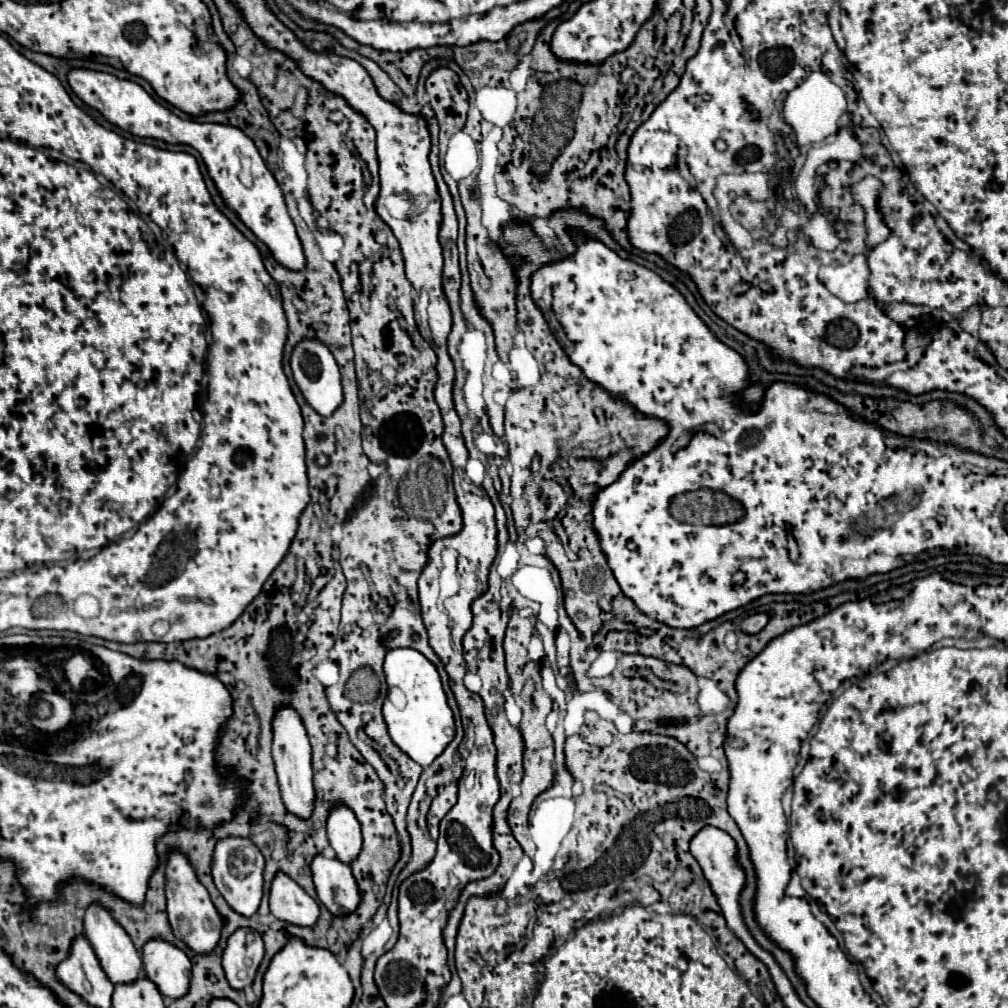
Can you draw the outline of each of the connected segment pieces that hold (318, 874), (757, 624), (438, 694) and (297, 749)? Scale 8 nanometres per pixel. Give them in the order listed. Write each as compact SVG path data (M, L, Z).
M317 853L311 861L311 873L319 901L333 915L347 915L357 909L359 889L347 863Z
M755 613L755 615L751 615L751 617L747 617L743 623L741 623L741 629L745 631L745 633L759 633L765 625L767 625L767 621L769 621L769 617L767 617L767 613Z
M415 649L387 651L383 671L385 671L385 681L387 681L383 717L387 723L389 737L415 763L419 763L421 767L427 767L445 749L445 745L455 737L453 711L447 705L447 697L441 687L439 673L435 665L429 663Z
M283 705L275 711L271 727L273 727L273 761L279 777L283 803L287 811L305 819L313 811L315 789L313 789L313 773L311 773L311 745L309 745L303 719L299 717L299 713L295 713L295 709Z

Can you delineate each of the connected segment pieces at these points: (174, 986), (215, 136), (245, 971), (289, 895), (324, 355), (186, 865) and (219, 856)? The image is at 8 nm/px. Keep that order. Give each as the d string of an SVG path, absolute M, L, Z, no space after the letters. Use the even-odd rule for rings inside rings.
M149 939L143 945L143 969L163 995L183 997L191 981L191 961L171 941Z
M71 69L67 73L69 85L73 93L89 107L97 109L109 123L137 135L137 137L151 137L171 145L189 145L197 149L207 165L209 177L213 179L217 191L221 193L225 205L237 213L237 217L269 247L273 257L287 269L303 269L305 255L301 249L301 241L297 237L295 225L287 213L287 205L283 201L283 193L263 163L255 143L241 133L241 130L231 125L213 125L213 123L197 123L193 119L181 119L173 115L167 107L159 105L141 85L119 79L111 73L93 71L93 69ZM239 155L247 155L253 161L253 185L245 187L239 181Z
M239 927L231 933L223 949L223 969L233 989L243 989L253 983L263 953L263 939L253 929Z
M277 873L271 883L269 893L271 913L293 925L315 925L319 917L319 905L311 899L291 877L285 873Z
M309 337L307 341L299 341L299 345L295 345L291 353L291 369L293 369L293 379L301 389L303 397L319 415L329 417L341 405L343 389L341 389L339 369L333 359L333 353L327 349L327 345L323 345L323 341L311 341Z
M179 849L169 851L167 855L167 867L165 867L165 891L167 891L167 913L169 913L169 923L173 927L175 937L185 941L193 951L197 953L207 953L211 951L221 933L223 919L219 917L217 909L213 907L207 889L199 883L195 867L187 859L185 853Z
M225 837L219 839L213 851L213 865L211 875L215 881L215 887L225 897L225 901L241 915L253 915L259 907L261 895L263 895L263 867L265 859L261 851L255 847L255 843L247 837Z

